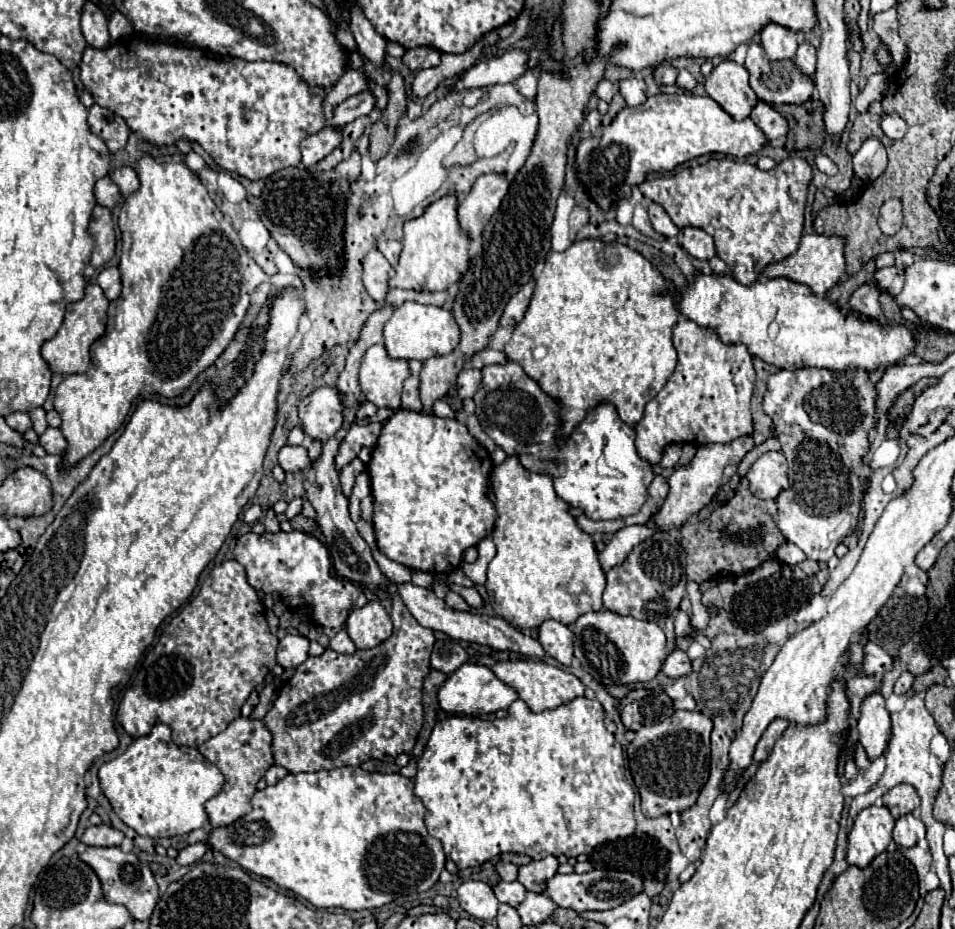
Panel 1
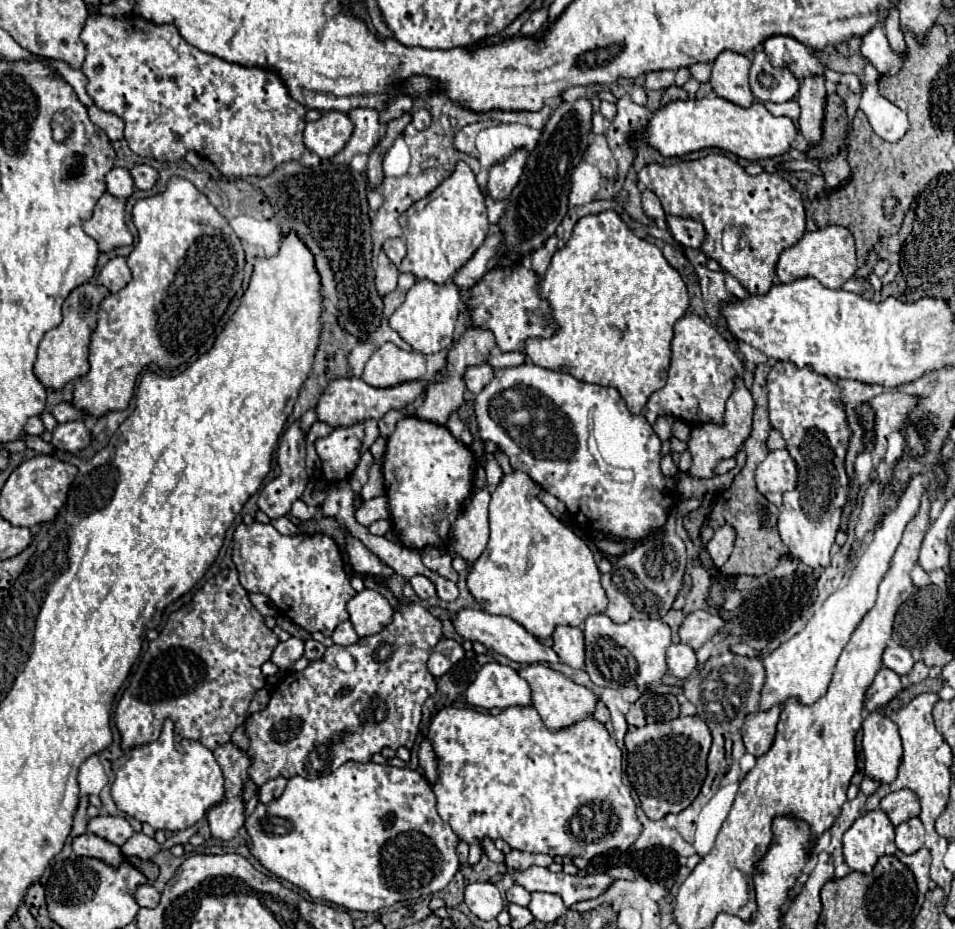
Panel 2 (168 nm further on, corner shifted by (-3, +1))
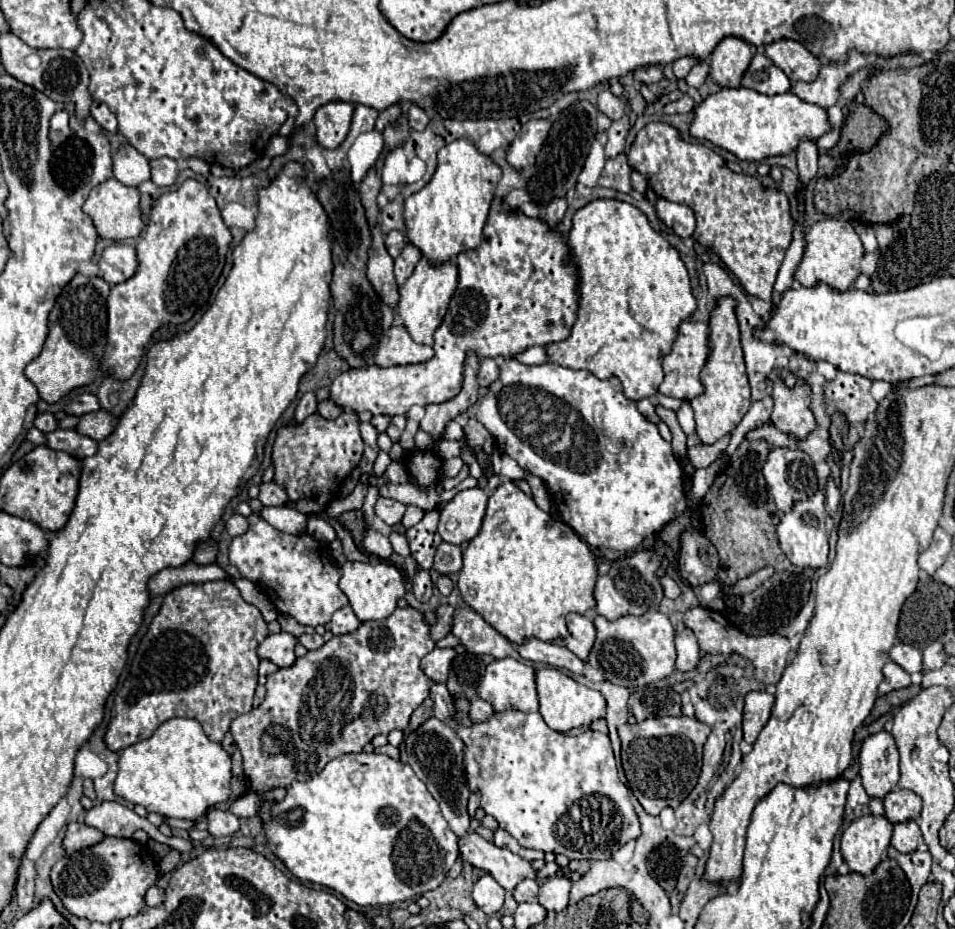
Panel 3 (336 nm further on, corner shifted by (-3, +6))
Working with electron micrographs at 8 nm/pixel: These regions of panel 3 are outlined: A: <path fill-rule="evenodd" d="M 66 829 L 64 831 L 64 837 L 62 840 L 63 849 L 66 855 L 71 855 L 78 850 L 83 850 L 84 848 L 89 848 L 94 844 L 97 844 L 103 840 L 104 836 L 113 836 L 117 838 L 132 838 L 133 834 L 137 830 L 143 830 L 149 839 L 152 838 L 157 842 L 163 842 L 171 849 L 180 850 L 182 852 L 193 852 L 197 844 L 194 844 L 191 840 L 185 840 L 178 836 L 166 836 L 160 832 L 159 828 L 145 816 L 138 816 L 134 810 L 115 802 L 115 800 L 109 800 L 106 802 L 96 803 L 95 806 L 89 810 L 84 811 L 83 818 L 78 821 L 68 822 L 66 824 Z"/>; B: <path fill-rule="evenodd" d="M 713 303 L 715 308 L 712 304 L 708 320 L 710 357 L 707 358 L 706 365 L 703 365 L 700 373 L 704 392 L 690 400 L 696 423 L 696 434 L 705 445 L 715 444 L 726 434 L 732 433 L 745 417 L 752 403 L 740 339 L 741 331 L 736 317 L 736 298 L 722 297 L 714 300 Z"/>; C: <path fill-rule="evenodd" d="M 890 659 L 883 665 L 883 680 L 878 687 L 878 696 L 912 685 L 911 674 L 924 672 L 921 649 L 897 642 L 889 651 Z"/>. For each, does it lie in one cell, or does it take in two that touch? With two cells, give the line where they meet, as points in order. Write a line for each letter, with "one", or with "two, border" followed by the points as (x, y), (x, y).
A: two, border (82, 819), (93, 827), (104, 835)
B: one
C: two, border (889, 659), (898, 663), (910, 675)

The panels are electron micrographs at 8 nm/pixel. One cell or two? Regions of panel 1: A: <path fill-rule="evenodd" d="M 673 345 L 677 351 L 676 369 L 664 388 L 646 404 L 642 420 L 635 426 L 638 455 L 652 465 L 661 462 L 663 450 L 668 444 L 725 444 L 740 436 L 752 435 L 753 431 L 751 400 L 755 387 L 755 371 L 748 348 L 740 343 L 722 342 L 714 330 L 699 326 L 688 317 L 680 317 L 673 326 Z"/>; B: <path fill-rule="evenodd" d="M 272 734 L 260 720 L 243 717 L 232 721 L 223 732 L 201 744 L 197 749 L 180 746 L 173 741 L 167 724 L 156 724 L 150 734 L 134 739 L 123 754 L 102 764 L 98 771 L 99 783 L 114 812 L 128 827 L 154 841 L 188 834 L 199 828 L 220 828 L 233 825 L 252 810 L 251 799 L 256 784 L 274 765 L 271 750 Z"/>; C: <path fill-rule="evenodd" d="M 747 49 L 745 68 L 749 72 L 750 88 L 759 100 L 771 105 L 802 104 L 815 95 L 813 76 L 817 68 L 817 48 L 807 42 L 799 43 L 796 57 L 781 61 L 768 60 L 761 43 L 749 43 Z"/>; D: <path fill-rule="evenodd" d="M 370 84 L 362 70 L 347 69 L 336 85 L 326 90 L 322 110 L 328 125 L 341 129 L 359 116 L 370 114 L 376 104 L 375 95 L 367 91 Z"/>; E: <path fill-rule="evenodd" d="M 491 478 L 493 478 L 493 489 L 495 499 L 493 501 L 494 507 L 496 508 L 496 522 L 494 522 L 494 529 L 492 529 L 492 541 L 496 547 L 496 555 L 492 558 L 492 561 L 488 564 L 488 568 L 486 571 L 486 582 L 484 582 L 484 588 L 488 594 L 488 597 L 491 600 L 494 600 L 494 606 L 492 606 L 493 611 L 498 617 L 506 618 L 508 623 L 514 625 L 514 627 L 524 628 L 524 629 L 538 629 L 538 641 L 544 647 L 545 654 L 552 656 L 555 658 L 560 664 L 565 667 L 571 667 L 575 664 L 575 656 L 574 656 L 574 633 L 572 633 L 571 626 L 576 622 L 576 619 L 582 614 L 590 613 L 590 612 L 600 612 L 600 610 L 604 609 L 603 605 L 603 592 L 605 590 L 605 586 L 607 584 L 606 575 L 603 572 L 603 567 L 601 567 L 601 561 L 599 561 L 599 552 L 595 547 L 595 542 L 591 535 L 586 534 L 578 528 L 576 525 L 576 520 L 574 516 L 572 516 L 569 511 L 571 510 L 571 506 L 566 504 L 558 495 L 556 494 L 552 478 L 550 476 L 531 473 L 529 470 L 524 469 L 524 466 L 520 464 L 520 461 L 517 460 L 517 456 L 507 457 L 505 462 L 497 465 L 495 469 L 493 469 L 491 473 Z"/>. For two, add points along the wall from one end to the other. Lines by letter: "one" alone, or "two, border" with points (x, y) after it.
A: one
B: two, border (196, 749), (223, 777), (223, 785), (219, 791), (203, 805), (208, 825)
C: two, border (793, 60), (799, 70), (807, 78), (812, 79)
D: two, border (366, 89), (364, 88), (349, 95), (332, 112), (328, 122)
E: two, border (568, 627), (564, 623), (551, 618), (546, 619), (538, 629)

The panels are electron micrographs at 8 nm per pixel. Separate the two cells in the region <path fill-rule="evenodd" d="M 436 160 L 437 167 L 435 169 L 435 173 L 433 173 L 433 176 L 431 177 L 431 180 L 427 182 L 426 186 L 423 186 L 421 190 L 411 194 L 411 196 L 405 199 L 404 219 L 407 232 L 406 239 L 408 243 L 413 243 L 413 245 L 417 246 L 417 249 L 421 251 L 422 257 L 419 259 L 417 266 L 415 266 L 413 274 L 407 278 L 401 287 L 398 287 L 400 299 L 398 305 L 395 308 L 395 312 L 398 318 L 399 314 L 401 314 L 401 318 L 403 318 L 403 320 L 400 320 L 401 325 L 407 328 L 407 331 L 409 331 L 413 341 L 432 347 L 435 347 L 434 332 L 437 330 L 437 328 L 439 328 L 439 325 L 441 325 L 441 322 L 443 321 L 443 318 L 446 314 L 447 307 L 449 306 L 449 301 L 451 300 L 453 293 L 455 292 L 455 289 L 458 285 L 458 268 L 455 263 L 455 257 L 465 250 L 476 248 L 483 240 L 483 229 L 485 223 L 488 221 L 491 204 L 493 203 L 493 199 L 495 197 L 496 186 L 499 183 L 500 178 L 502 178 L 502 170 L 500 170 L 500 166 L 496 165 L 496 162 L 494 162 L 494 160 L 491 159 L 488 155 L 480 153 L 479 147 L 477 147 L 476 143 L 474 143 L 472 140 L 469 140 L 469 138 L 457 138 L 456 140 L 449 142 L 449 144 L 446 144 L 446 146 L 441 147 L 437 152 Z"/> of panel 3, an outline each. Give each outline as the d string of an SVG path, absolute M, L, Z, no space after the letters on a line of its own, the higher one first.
M457 138L439 149L437 167L431 180L421 190L411 194L404 203L406 239L421 251L433 264L455 260L459 253L479 246L483 229L495 197L496 186L502 178L502 170L488 155L480 153L479 147L469 138Z
M421 257L413 274L398 287L400 295L399 303L395 312L400 323L407 328L414 342L435 347L434 332L439 328L446 314L449 301L458 285L458 268L455 260L433 264L427 257Z

